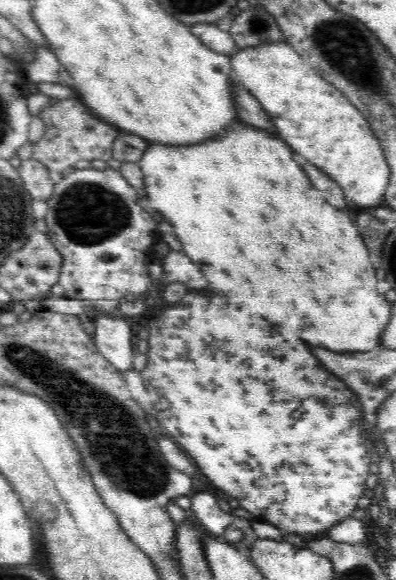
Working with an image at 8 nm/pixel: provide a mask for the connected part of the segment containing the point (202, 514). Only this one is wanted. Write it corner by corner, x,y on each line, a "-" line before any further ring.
200,492
190,498
190,511
197,519
199,527
209,537
223,538
225,530
232,527
234,517
219,508
217,499
206,492

